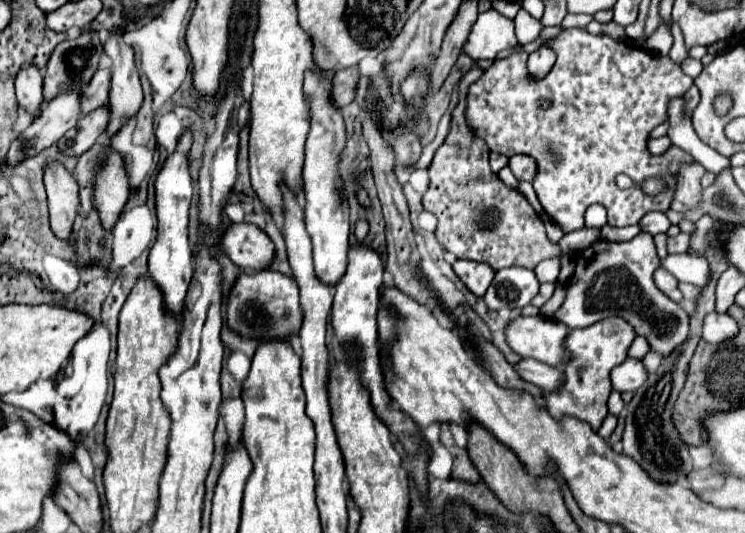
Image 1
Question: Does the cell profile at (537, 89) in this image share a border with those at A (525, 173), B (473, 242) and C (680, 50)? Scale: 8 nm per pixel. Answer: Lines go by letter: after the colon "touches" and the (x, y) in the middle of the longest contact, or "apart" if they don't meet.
A: touches (531, 157)
B: touches (466, 116)
C: touches (674, 61)

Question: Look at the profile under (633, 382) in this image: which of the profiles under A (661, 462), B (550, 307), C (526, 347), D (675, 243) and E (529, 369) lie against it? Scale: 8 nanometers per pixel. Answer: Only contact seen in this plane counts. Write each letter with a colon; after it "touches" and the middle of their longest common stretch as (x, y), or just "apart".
A: touches (643, 384)
B: apart
C: apart
D: apart
E: apart

